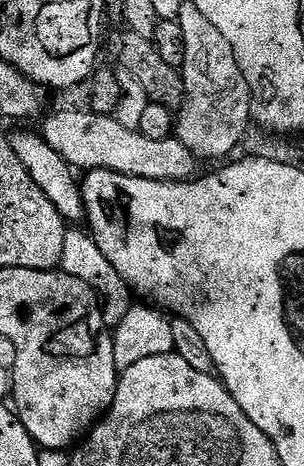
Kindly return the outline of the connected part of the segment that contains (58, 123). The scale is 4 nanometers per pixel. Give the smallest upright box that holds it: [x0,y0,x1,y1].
[41,109,197,181]

